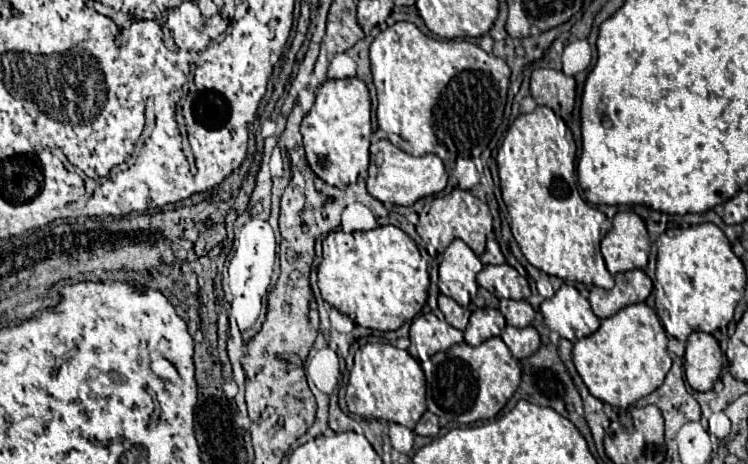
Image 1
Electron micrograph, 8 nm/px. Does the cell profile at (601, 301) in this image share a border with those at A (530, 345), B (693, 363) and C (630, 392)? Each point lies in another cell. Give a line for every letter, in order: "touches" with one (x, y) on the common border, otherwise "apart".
A: apart
B: apart
C: touches (621, 309)

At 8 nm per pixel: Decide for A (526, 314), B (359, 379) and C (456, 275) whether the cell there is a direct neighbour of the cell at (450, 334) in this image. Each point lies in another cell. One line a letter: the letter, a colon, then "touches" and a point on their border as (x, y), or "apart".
A: apart
B: touches (413, 356)
C: apart

